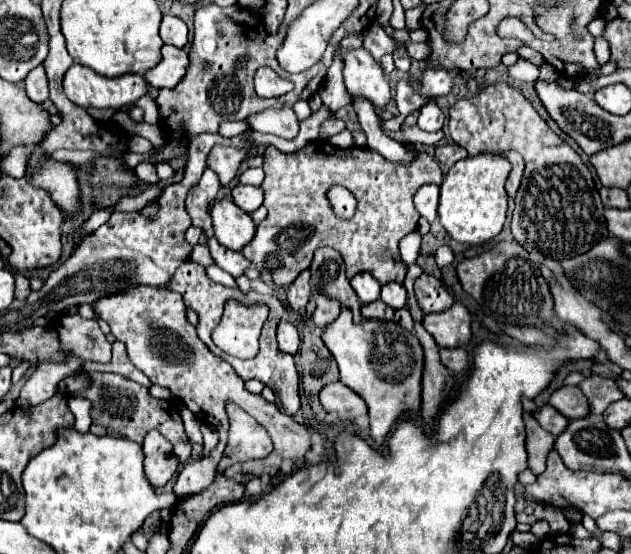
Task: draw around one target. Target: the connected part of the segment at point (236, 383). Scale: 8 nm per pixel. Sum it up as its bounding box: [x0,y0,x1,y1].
[93,287,311,497]

